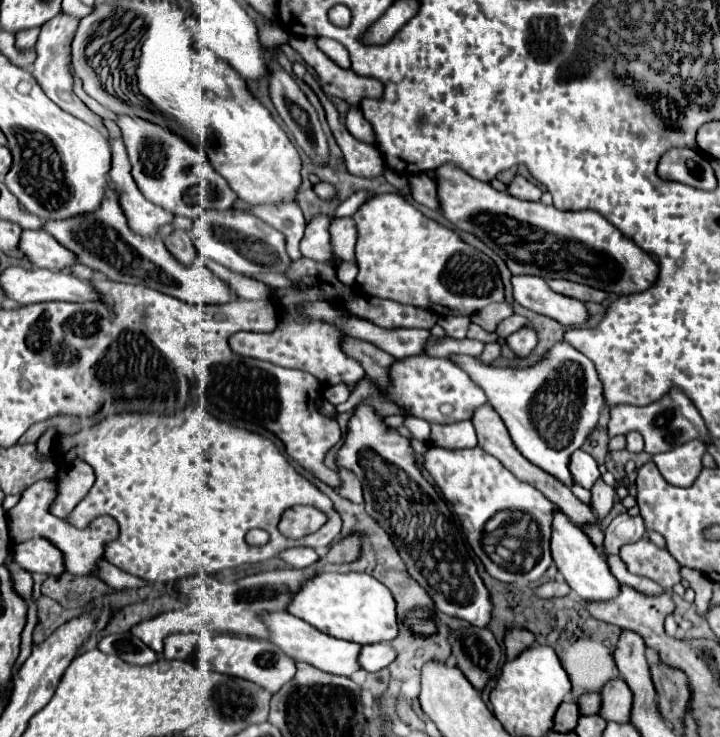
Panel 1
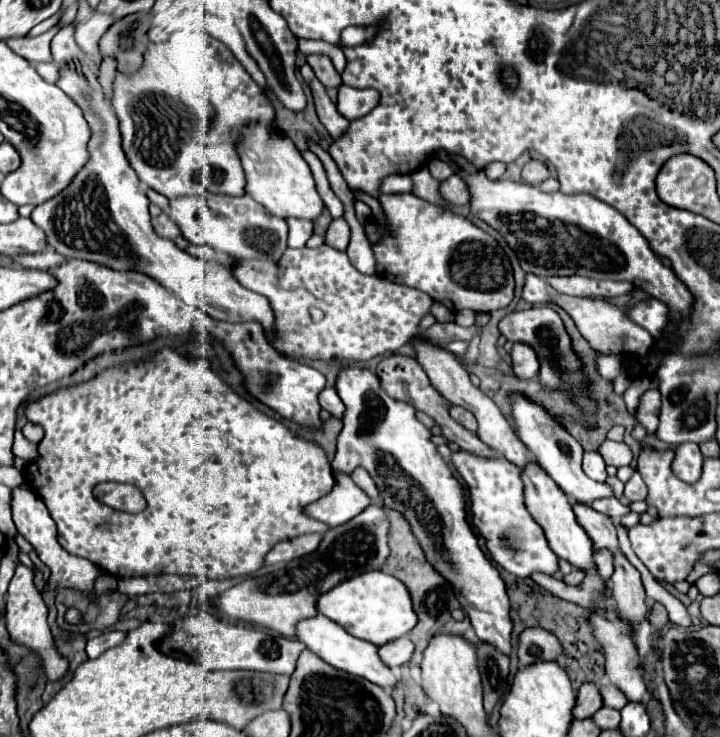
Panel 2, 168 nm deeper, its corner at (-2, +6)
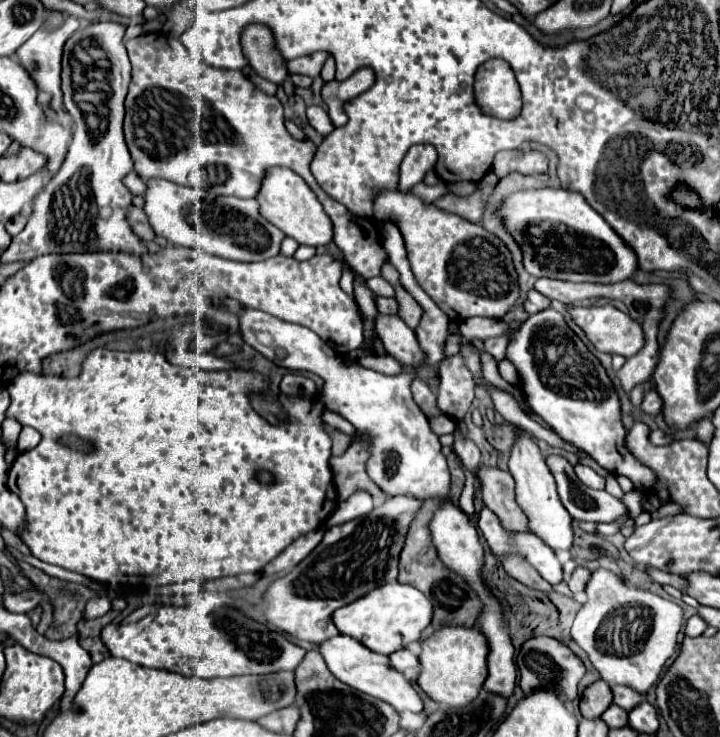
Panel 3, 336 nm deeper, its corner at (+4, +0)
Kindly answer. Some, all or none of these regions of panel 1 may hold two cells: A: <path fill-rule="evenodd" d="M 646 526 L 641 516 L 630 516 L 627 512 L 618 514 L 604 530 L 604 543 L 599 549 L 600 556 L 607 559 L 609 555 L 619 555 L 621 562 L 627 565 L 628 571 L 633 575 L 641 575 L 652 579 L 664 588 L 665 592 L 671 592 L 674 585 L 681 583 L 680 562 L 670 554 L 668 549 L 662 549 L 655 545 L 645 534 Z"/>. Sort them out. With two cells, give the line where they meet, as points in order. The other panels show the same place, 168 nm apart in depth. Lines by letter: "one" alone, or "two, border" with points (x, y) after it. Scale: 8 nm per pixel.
A: two, border (645, 536), (626, 543), (619, 550), (619, 554)

